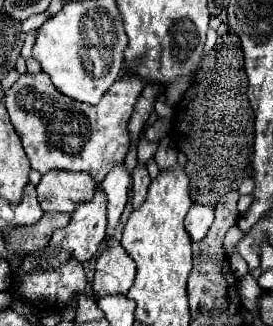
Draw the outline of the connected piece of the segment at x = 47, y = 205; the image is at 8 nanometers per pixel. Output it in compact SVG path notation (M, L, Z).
M53 169L45 173L37 185L37 197L43 211L73 213L77 203L89 201L95 191L95 181L89 173L71 173Z

